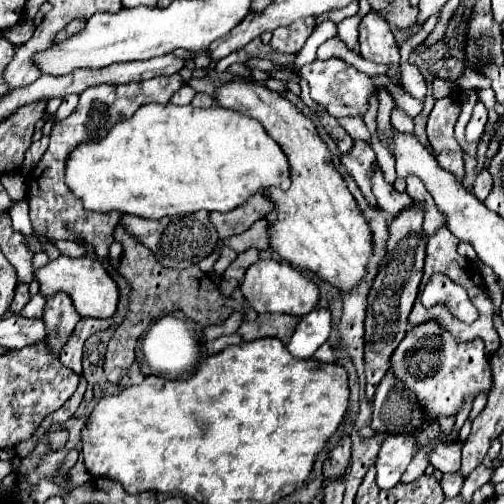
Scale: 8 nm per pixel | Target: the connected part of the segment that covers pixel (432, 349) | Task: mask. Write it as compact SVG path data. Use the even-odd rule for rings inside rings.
M434 320L418 324L418 328L412 328L404 336L390 358L390 370L394 376L416 394L424 424L430 424L440 416L456 416L462 410L466 396L476 398L480 392L490 392L492 388L492 368L482 340L454 340L454 336L440 326L442 324L434 324Z

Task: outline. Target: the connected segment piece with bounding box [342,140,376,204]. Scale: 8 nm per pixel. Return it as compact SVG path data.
M354 140L350 152L346 156L342 156L342 164L344 164L346 172L356 180L356 184L360 186L362 194L366 196L366 200L370 204L376 202L372 196L372 190L370 190L370 180L368 180L370 168L374 162L376 162L376 154L370 148L370 144L364 140Z

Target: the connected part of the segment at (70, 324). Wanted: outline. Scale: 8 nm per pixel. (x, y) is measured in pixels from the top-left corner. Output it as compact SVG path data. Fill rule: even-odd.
M56 292L50 296L50 300L46 300L42 320L46 322L48 330L46 344L50 346L52 354L60 354L60 348L66 344L70 332L80 322L78 312L74 312L74 306L70 304L70 296L66 296L66 292Z

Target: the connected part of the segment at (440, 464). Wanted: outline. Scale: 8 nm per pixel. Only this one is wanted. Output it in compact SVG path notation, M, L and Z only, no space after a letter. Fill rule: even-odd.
M436 442L434 450L430 452L430 464L444 474L458 472L460 470L460 454L462 454L460 442L452 442L452 444Z

